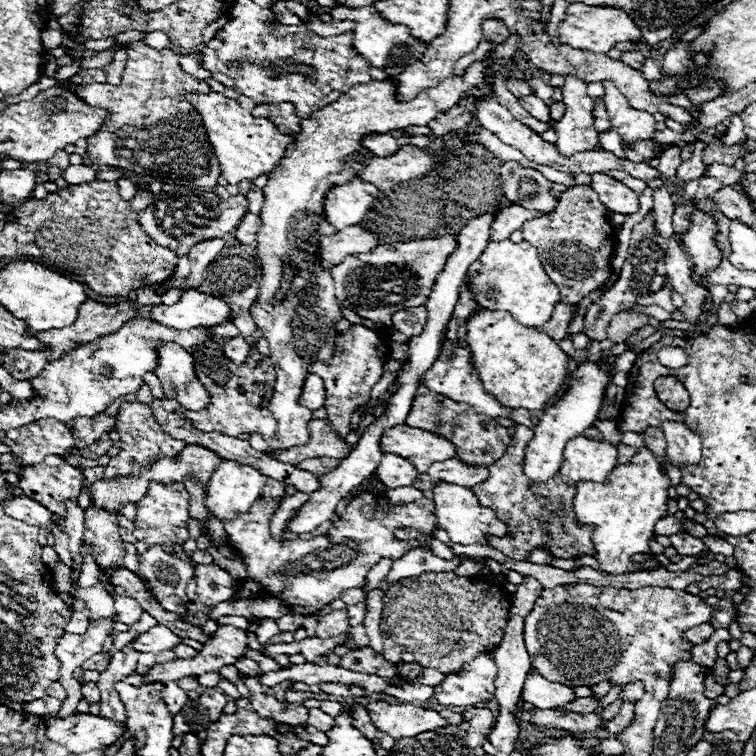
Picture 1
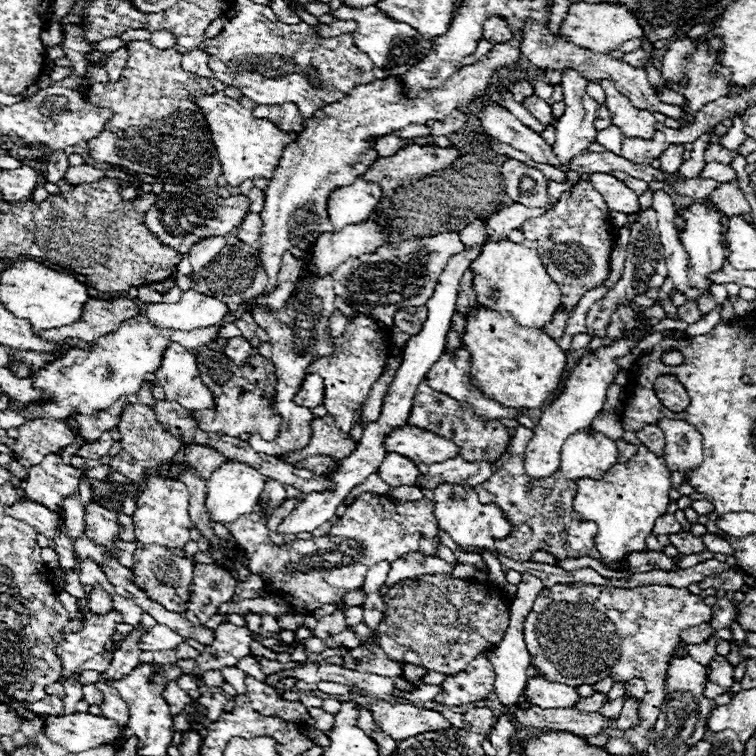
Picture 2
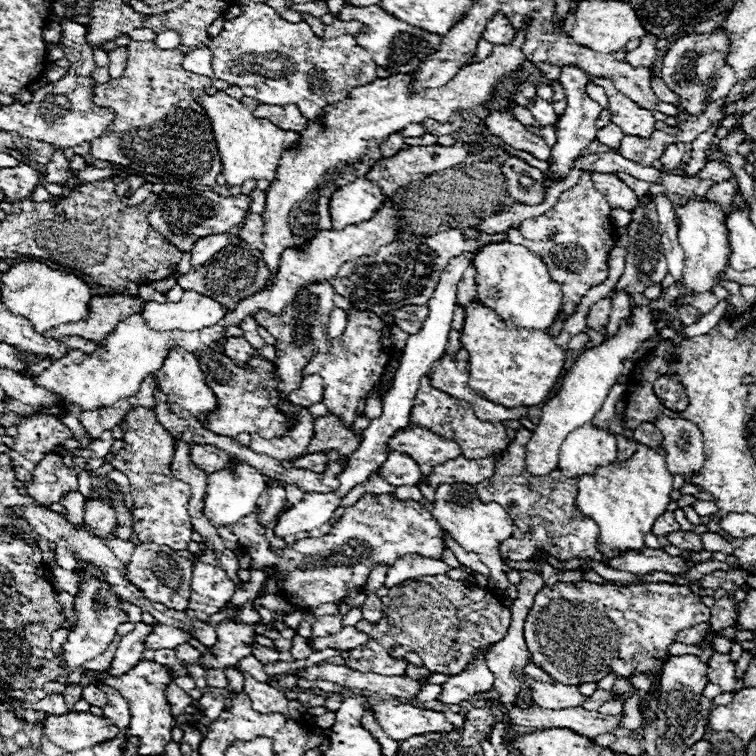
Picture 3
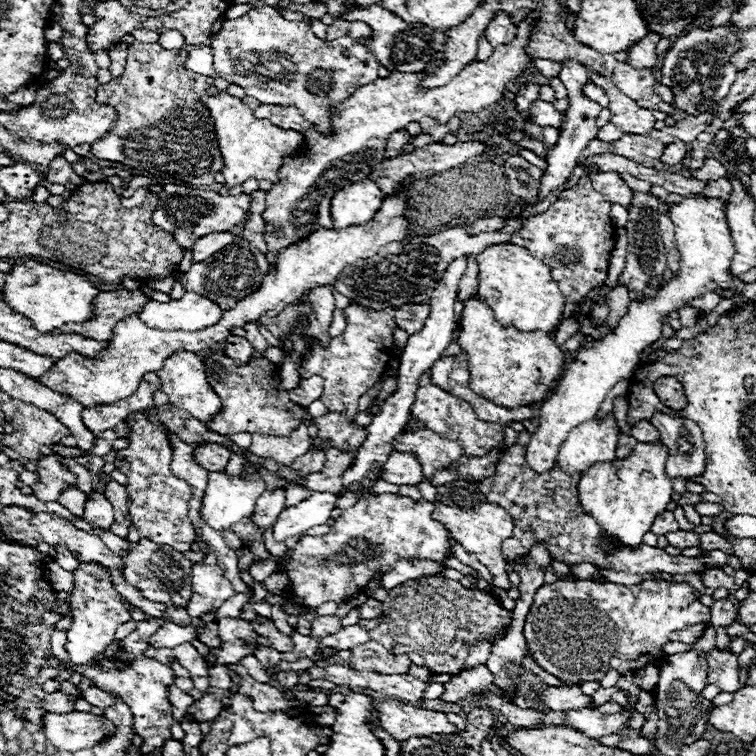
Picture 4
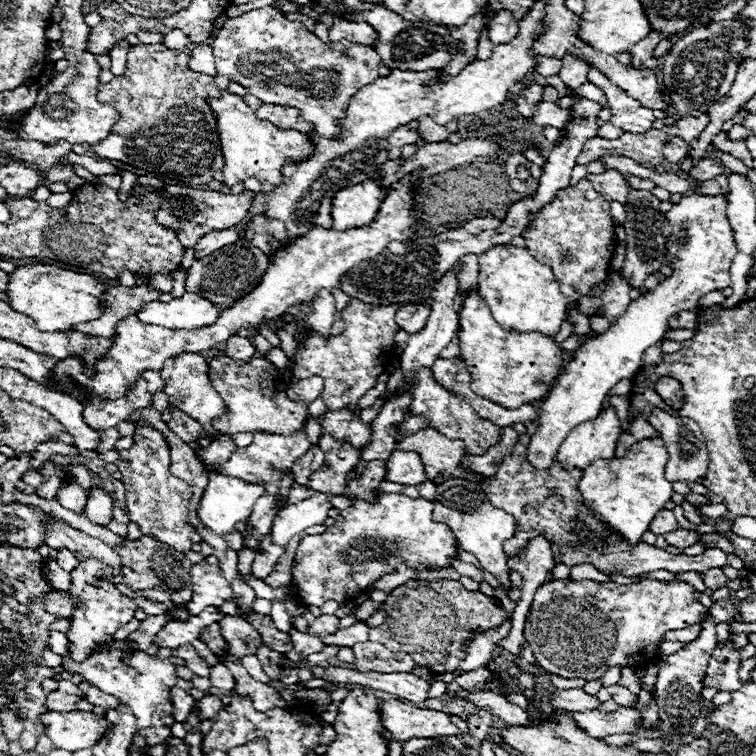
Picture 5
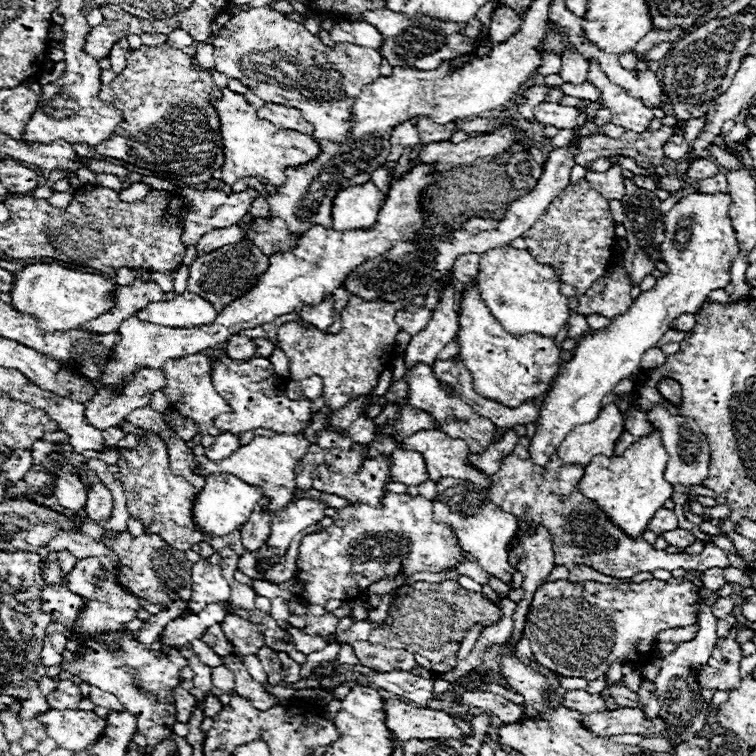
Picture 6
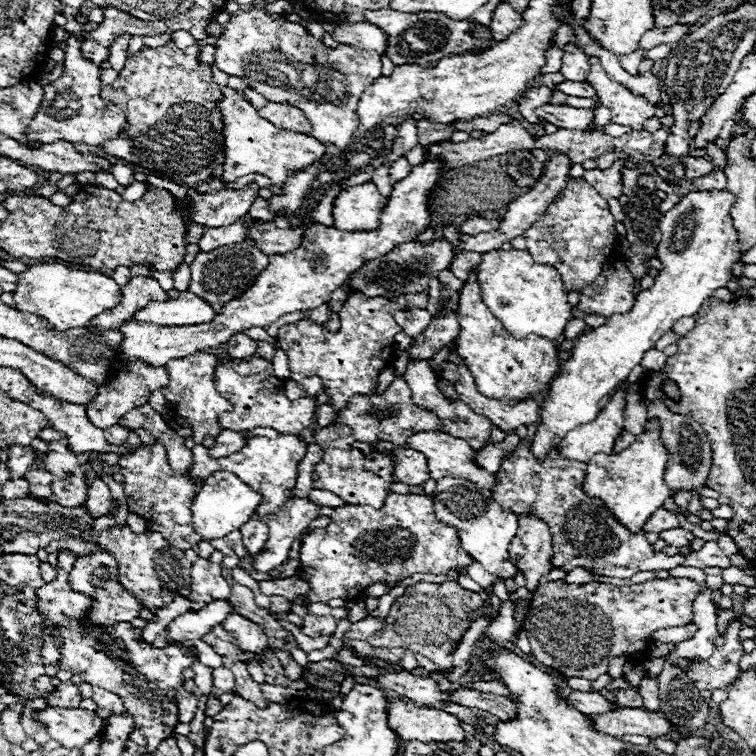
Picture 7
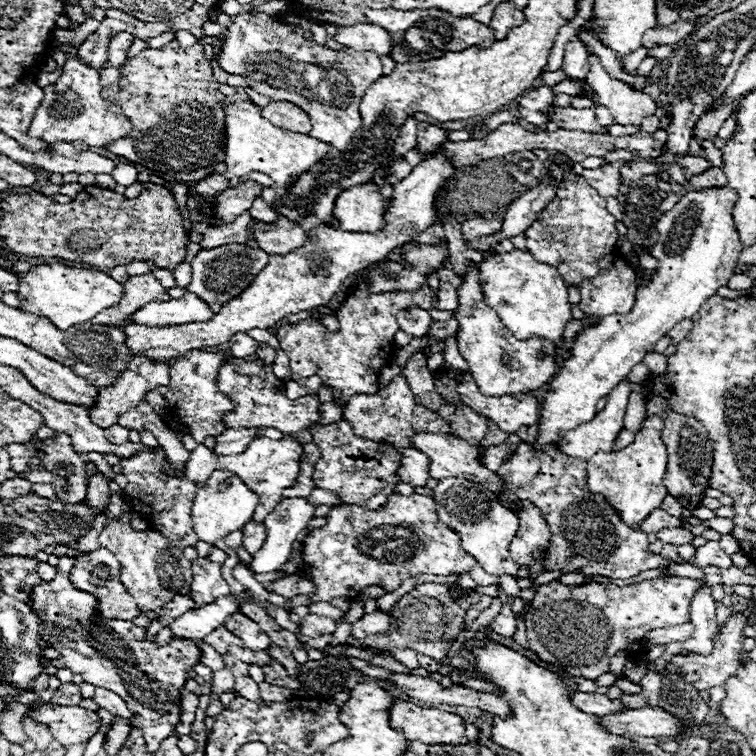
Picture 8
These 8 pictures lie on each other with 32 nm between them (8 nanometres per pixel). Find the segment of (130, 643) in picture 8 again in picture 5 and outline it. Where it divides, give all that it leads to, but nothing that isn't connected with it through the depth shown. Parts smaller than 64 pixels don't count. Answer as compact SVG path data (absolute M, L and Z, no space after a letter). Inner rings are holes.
M66 548L62 550L58 550L58 554L56 554L56 562L60 564L60 568L62 570L66 570L66 572L72 572L72 568L76 568L76 564L78 564L78 560L76 560L76 556L72 556L72 552L68 552ZM50 590L48 598L46 598L46 610L56 614L58 618L72 618L72 612L74 612L74 598L70 596L70 592L64 592L64 590ZM110 640L104 650L92 654L86 662L78 664L70 658L64 658L62 666L72 674L80 674L102 692L114 694L132 710L132 714L136 716L136 732L146 738L144 752L150 752L154 746L164 744L172 736L170 728L176 720L172 716L170 688L176 686L176 666L184 666L184 660L172 656L170 660L162 662L156 656L148 656L146 652L128 652L128 644L124 640Z

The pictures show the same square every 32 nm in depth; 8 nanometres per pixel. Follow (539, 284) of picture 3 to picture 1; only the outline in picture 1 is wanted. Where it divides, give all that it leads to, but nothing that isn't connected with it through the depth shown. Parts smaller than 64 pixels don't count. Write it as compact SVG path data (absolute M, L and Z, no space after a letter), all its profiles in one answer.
M490 240L486 250L468 270L468 288L480 308L510 312L516 322L530 328L538 328L548 322L556 302L560 302L560 290L546 276L536 256L536 248L524 240L520 244L514 244L512 240Z

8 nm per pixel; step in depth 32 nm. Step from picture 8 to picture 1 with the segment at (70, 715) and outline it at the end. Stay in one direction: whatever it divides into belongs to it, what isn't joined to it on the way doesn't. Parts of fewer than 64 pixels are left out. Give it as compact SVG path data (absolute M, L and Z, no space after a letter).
M92 714L52 718L46 722L46 736L66 746L72 754L112 746L124 732L124 724Z

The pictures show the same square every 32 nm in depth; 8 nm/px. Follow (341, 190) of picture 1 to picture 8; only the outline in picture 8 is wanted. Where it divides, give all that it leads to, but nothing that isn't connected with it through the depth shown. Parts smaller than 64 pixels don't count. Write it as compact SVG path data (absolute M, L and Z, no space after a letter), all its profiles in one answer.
M366 182L344 190L334 204L334 218L346 232L378 232L384 226L388 200L378 192L376 184Z

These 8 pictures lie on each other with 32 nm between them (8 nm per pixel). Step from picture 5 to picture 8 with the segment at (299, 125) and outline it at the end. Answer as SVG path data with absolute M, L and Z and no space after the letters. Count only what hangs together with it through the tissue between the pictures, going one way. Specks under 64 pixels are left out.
M270 102L266 108L260 112L266 120L276 124L278 128L290 130L290 132L300 132L300 134L310 134L312 126L306 116L306 112L290 102Z

